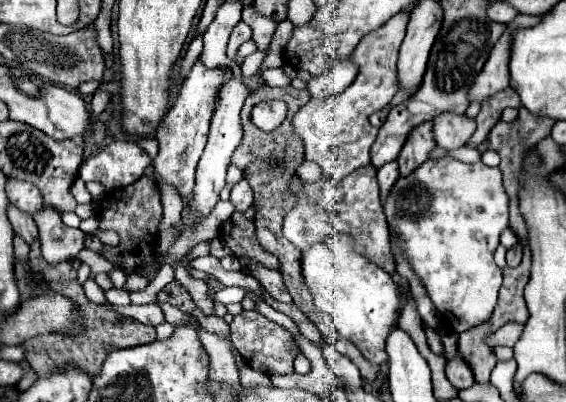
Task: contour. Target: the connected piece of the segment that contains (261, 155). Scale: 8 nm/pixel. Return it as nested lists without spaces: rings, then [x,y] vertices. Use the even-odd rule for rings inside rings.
[[[260,86],[252,96],[246,98],[244,102],[244,108],[242,108],[242,124],[244,124],[244,138],[242,138],[242,144],[240,144],[240,150],[234,152],[232,156],[232,164],[236,164],[244,174],[248,174],[248,182],[254,190],[254,196],[256,196],[256,204],[258,204],[258,214],[254,216],[256,220],[256,234],[258,234],[258,240],[262,242],[264,250],[272,252],[274,256],[278,256],[278,260],[282,262],[282,276],[284,276],[284,284],[290,292],[290,296],[294,298],[294,304],[310,318],[310,322],[314,322],[318,326],[318,330],[322,332],[324,340],[330,342],[340,354],[348,356],[358,368],[360,368],[360,374],[362,374],[362,380],[364,382],[374,382],[378,372],[380,372],[380,366],[372,366],[360,352],[356,346],[352,346],[352,342],[348,342],[346,338],[342,338],[336,330],[334,330],[334,324],[330,320],[330,316],[322,314],[316,306],[314,306],[314,300],[312,300],[312,294],[310,290],[302,284],[302,268],[300,268],[300,258],[302,258],[302,250],[298,250],[294,244],[290,244],[284,234],[282,234],[282,220],[286,216],[286,212],[290,210],[290,206],[294,204],[294,196],[286,192],[288,188],[288,180],[296,174],[296,168],[304,162],[304,146],[302,146],[302,140],[298,138],[298,134],[294,132],[292,128],[292,118],[294,114],[298,112],[300,106],[304,106],[306,102],[310,100],[310,94],[306,90],[296,90],[292,86],[286,86],[286,88],[270,88],[270,86]],[[264,100],[284,100],[288,104],[288,118],[282,122],[282,126],[278,126],[276,130],[272,132],[262,132],[260,128],[256,128],[250,120],[250,110],[258,104],[258,102],[264,102]]]

